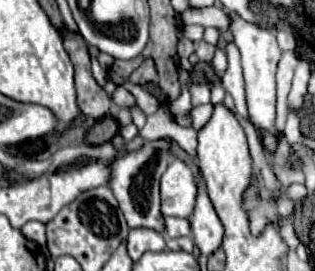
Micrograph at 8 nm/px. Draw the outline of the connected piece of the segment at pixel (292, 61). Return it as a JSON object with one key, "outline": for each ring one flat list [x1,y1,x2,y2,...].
{"outline":[[295,50,283,52,279,66,277,66,277,118,287,116,287,94,293,80,293,70,297,66,299,54]]}

